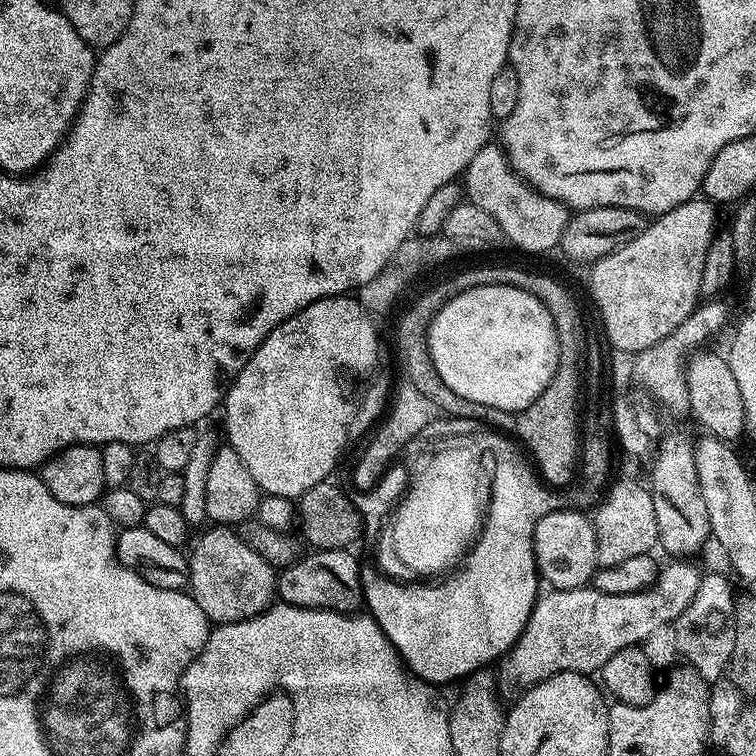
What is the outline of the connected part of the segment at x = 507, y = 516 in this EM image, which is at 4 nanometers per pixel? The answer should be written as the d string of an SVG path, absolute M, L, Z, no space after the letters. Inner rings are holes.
M504 440L494 448L496 469L493 472L491 501L483 529L467 553L468 569L465 572L458 573L453 580L437 583L439 592L428 592L432 586L428 582L401 582L376 570L361 571L360 581L367 611L376 619L388 641L396 647L408 671L427 684L441 686L451 680L460 682L473 672L487 669L491 660L492 663L499 661L522 634L537 602L536 587L541 586L542 580L536 566L534 530L538 522L551 513L548 510L548 496L553 489L549 487L544 492L538 492L534 478L530 478L533 469L525 453L513 444Z

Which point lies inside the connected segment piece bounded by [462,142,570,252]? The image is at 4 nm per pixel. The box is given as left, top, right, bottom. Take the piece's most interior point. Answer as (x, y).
(530, 220)

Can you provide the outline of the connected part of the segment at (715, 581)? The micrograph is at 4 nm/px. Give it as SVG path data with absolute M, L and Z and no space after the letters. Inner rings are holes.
M705 573L700 580L698 593L673 625L674 642L689 667L698 670L709 684L727 671L730 656L734 650L736 628L736 597L727 578L718 573Z

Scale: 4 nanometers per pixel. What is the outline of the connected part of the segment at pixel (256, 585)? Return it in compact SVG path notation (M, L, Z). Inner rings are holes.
M212 526L209 529L197 538L192 556L190 552L187 557L187 587L194 602L202 606L202 614L206 614L213 625L248 620L264 612L277 595L277 573L265 560L258 558L246 542L242 542L239 531L228 526Z

